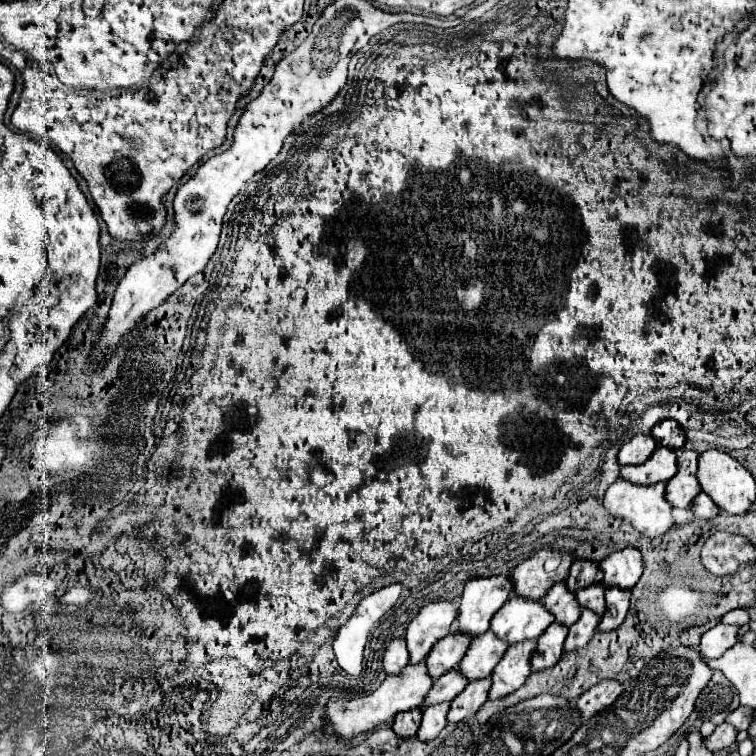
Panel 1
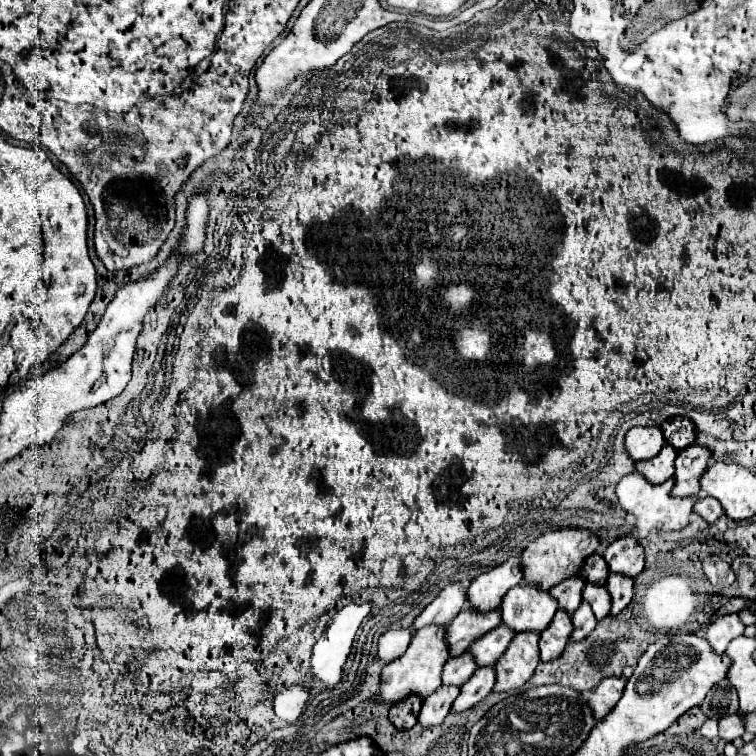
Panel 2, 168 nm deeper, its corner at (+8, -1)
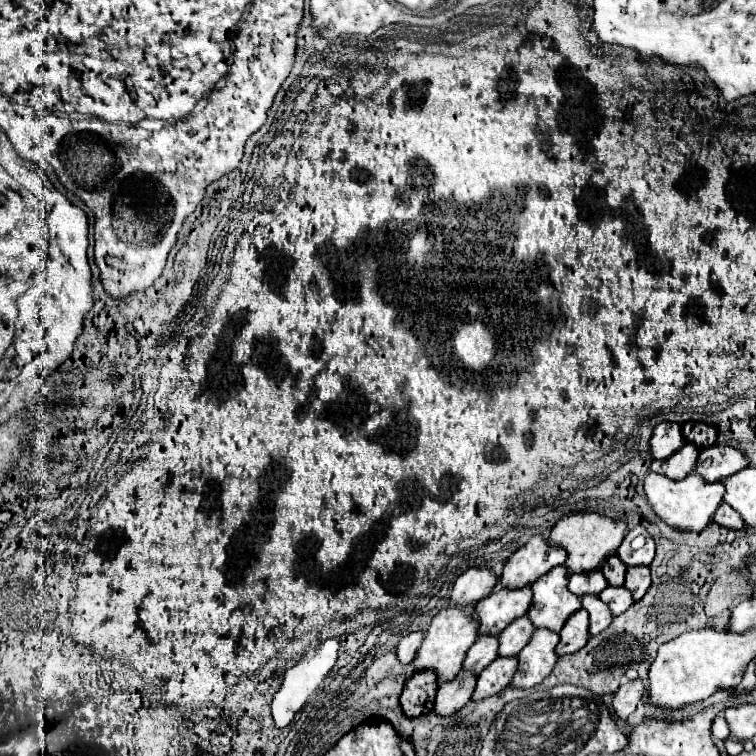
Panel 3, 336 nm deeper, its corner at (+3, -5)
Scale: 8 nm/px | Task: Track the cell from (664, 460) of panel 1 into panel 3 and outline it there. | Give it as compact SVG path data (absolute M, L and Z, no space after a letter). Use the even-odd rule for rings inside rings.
M684 444L678 452L674 452L666 460L654 460L650 464L650 470L662 476L668 476L672 480L682 480L686 474L694 470L694 462L698 458L698 448L694 444Z

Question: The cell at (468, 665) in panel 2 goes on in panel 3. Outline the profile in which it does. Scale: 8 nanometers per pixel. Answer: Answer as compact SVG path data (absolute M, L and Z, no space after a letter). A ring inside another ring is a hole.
M482 636L478 638L472 648L468 650L462 670L472 672L472 674L480 674L490 662L494 662L498 658L498 640L496 636Z

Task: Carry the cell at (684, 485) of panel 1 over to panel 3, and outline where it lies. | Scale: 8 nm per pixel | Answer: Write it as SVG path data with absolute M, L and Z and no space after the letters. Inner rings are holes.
M718 442L710 448L700 450L694 470L702 476L704 482L712 484L724 476L734 474L736 470L742 470L744 466L748 466L748 458L742 452Z

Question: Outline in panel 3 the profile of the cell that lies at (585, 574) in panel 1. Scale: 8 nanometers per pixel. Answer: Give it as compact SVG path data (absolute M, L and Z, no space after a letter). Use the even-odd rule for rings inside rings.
M612 556L612 558L608 558L608 560L602 564L600 572L604 574L604 578L608 580L610 586L622 586L624 574L626 574L626 566L622 566L622 562L620 562L618 556Z

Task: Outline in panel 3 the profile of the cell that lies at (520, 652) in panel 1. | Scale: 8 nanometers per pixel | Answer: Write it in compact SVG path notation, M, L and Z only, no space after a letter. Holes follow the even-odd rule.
M546 628L534 630L530 642L518 654L518 668L512 676L510 686L532 688L540 684L550 674L550 670L554 668L554 662L558 660L558 656L554 654L558 640L560 638L556 632L550 632Z

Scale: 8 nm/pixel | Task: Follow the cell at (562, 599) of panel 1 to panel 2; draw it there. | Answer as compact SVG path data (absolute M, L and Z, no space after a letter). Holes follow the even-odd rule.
M581 574L573 576L573 578L567 578L565 582L553 586L549 592L557 598L559 606L565 608L569 614L573 614L577 610L577 606L581 604L581 590L585 588L585 578L581 578Z

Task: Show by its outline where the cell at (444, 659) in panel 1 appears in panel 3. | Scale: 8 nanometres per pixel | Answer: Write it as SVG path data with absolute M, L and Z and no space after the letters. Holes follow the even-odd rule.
M530 586L522 590L494 588L492 594L482 598L474 608L480 636L498 636L510 622L524 616L530 608Z

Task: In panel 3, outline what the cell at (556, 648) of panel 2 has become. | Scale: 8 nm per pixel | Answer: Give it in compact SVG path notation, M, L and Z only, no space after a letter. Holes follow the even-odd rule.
M576 610L560 630L560 642L556 646L556 654L572 654L578 652L588 642L588 614L586 610Z

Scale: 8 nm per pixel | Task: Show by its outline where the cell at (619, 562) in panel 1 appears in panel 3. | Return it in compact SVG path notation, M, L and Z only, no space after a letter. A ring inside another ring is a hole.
M636 526L624 536L618 548L618 558L626 566L650 566L654 558L654 540L642 526Z

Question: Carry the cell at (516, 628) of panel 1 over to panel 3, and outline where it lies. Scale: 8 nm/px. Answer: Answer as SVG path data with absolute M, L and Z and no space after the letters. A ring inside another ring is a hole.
M556 566L532 584L532 604L526 612L534 628L560 632L566 618L580 610L580 598L566 588L566 566Z

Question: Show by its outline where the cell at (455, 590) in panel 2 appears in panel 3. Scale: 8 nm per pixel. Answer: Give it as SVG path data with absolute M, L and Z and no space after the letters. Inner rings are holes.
M470 568L454 582L450 606L474 606L486 598L498 584L498 576L490 568Z

